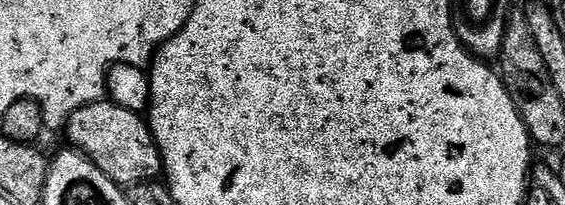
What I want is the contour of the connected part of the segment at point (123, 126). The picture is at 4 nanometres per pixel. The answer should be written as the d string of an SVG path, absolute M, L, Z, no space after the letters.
M111 101L91 103L68 118L67 131L72 142L69 144L120 187L131 189L139 183L150 183L161 178L164 159L148 128L148 120L141 112L122 109L122 105Z

